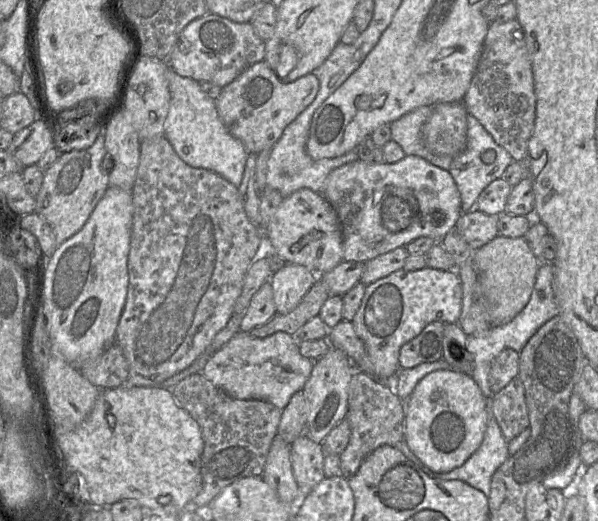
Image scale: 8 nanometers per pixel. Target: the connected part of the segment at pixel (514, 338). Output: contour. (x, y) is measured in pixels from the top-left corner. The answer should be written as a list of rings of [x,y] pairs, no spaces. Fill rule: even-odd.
[[[541,262],[536,274],[533,291],[527,305],[507,324],[491,327],[478,336],[467,336],[467,350],[473,355],[470,376],[478,384],[485,397],[491,398],[494,394],[490,386],[489,375],[495,357],[506,348],[513,349],[520,353],[528,340],[544,323],[559,315],[559,308],[552,288],[553,278],[553,263]]]

